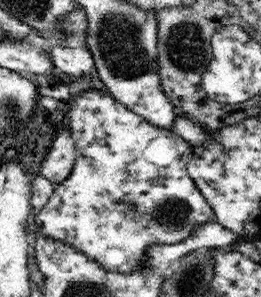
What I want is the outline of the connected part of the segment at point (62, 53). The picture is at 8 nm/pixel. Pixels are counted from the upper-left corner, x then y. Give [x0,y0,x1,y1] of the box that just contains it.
[52,47,100,77]

